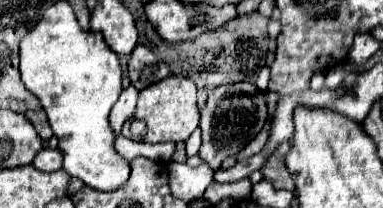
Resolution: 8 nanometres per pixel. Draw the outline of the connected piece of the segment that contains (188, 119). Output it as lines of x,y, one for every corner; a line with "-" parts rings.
168,76
162,82
148,86
138,94
134,120
146,122
146,134
140,136
142,142
186,140
198,128
198,122
200,122
200,112
196,106
196,84
184,76

